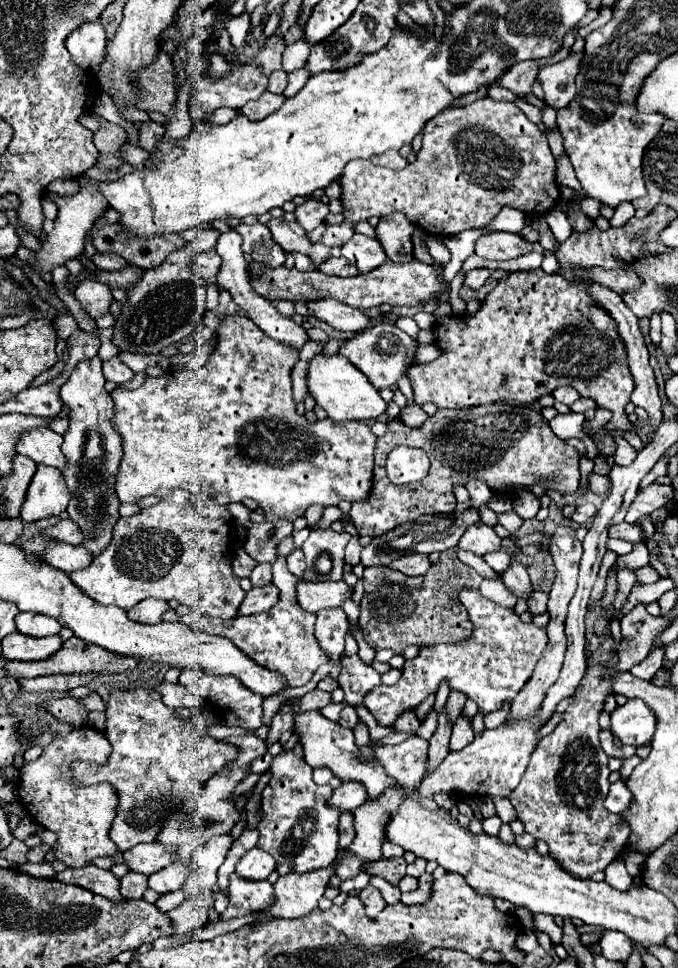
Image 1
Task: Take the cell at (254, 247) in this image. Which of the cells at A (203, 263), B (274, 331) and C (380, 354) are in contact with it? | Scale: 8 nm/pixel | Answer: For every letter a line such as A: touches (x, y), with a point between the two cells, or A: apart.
A: apart
B: touches (241, 238)
C: apart

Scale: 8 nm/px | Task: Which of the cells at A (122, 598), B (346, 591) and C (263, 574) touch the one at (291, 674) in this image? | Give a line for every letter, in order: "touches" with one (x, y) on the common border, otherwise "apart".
A: touches (219, 618)
B: touches (298, 601)
C: touches (272, 572)

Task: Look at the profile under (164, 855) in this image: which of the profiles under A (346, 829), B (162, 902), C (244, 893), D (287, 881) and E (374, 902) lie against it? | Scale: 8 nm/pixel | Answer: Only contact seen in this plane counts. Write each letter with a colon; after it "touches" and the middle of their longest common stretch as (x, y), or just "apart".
A: apart
B: apart
C: apart
D: apart
E: apart

